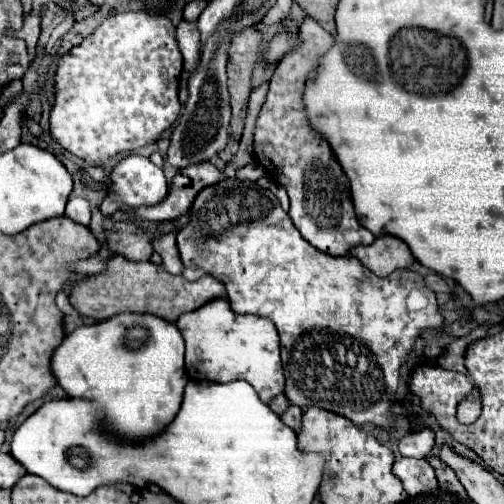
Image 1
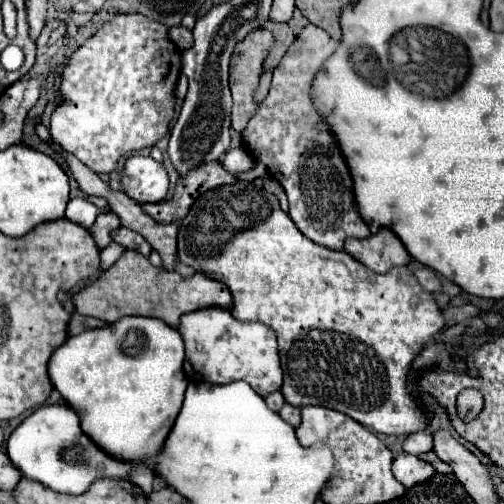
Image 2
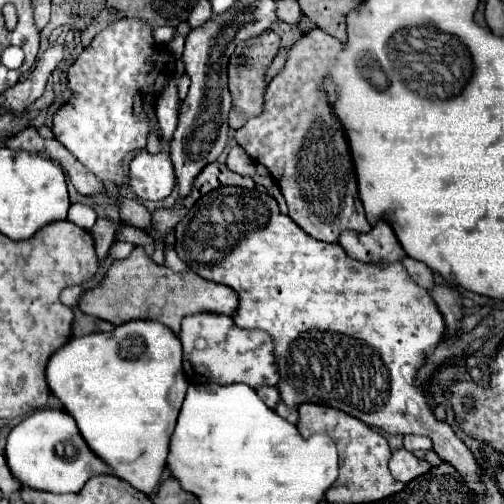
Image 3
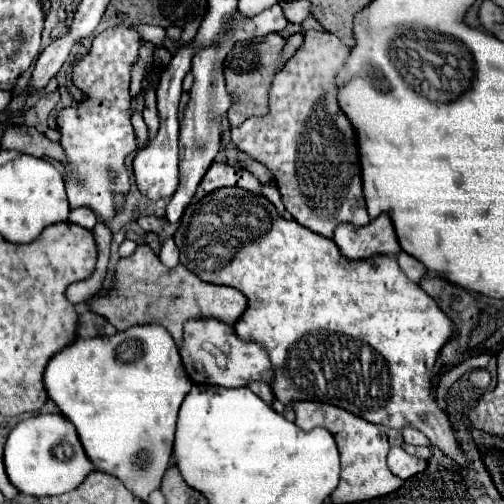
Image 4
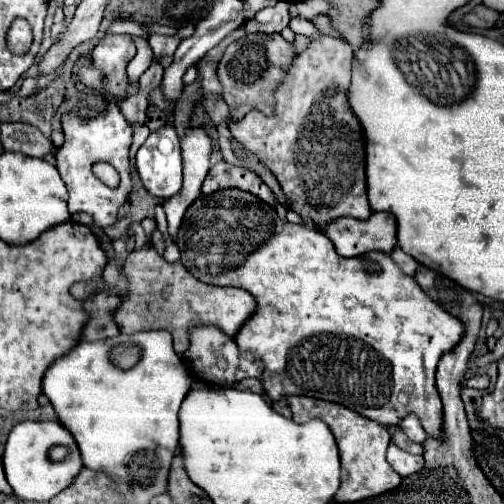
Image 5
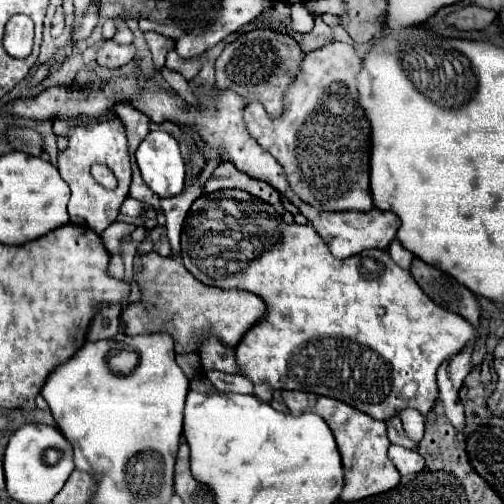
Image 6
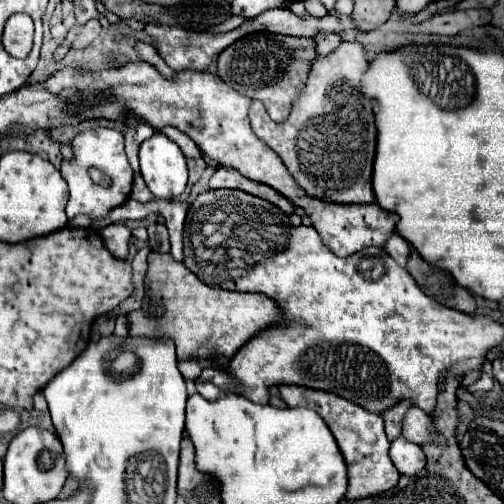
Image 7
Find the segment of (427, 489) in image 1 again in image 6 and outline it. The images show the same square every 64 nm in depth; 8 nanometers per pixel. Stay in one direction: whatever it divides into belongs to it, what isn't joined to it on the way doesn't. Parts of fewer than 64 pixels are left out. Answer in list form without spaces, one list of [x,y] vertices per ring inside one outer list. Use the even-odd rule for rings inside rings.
[[[390,446],[388,456],[402,476],[416,474],[424,468],[424,458],[418,452],[412,452],[412,450],[402,448],[402,446]]]

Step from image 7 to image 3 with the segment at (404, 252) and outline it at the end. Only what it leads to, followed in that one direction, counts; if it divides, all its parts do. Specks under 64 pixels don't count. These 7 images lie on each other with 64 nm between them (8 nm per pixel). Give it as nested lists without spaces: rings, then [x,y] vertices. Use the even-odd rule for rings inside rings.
[[[404,258],[402,264],[416,284],[420,284],[422,288],[432,288],[434,286],[434,272],[428,266],[424,266],[422,262],[416,262],[414,258]]]

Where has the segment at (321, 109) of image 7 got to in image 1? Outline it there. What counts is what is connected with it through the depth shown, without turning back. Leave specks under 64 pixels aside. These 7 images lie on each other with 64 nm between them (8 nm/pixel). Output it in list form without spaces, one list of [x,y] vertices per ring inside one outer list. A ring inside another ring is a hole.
[[[306,14],[302,26],[302,44],[288,54],[274,70],[266,102],[258,114],[254,130],[254,156],[272,178],[282,184],[290,196],[290,218],[302,238],[330,256],[348,256],[354,246],[374,242],[372,232],[360,226],[350,200],[350,182],[336,162],[334,152],[306,120],[302,92],[310,70],[322,52],[334,44],[334,38]]]

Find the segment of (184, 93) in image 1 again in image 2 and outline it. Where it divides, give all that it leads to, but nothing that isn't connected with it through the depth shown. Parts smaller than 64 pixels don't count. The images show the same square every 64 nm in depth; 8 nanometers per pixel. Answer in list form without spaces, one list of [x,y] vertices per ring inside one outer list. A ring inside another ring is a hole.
[[[184,26],[170,28],[170,38],[180,46],[182,52],[192,46],[192,30],[188,30],[188,28],[184,28]]]

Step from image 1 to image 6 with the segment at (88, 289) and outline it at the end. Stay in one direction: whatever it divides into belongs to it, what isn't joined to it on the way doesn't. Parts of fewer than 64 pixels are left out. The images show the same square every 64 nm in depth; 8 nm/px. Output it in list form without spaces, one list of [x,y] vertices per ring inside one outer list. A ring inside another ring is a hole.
[[[156,252],[142,254],[140,270],[134,274],[140,286],[140,302],[122,310],[122,324],[128,336],[168,332],[174,338],[176,354],[196,352],[202,336],[218,336],[226,346],[236,346],[250,326],[266,312],[264,300],[246,290],[222,290],[198,282],[180,260],[162,258]]]

